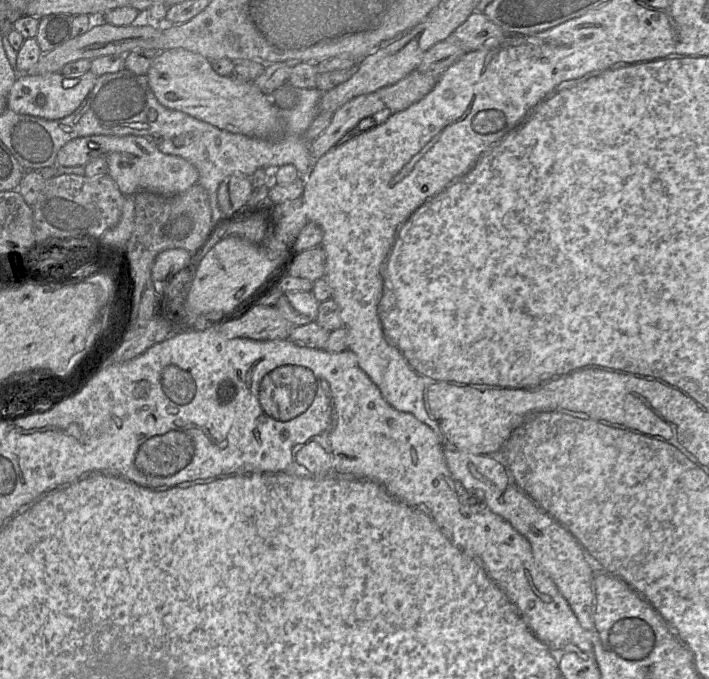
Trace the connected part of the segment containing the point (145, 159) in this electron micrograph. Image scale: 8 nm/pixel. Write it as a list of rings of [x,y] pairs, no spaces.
[[[93,135],[79,137],[66,143],[58,152],[56,165],[85,166],[91,159],[102,157],[108,164],[108,175],[124,196],[147,191],[162,196],[174,196],[186,191],[198,181],[198,171],[186,159],[160,152],[142,136]]]

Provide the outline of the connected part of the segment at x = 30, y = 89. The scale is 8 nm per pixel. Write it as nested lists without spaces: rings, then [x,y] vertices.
[[[90,70],[82,75],[23,73],[15,80],[7,97],[7,109],[17,114],[58,120],[72,114],[93,89],[97,76]]]

